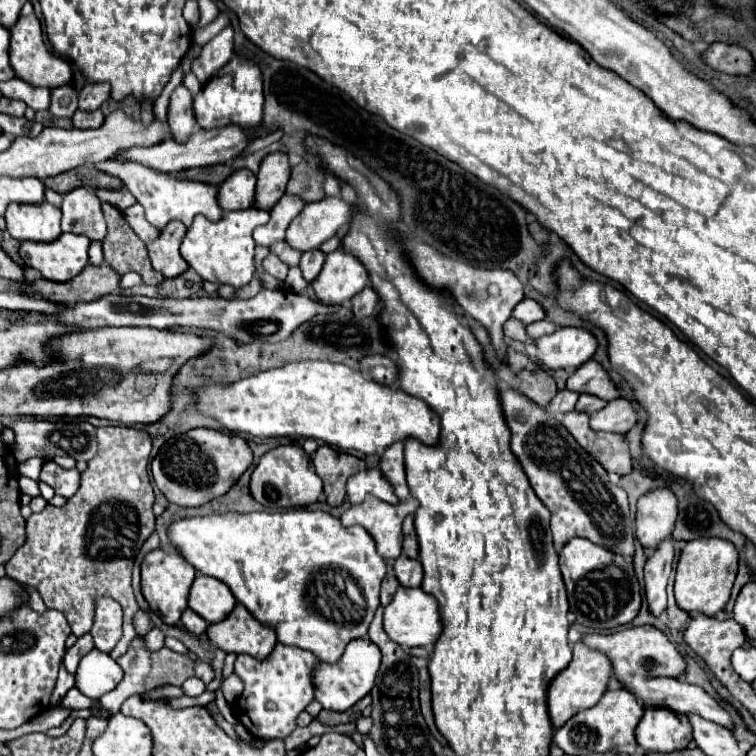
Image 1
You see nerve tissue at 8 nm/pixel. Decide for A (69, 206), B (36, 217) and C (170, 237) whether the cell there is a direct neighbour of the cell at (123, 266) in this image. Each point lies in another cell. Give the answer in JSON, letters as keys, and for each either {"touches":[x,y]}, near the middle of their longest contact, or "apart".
{"A":{"touches":[105,222]},"B":"apart","C":{"touches":[151,263]}}

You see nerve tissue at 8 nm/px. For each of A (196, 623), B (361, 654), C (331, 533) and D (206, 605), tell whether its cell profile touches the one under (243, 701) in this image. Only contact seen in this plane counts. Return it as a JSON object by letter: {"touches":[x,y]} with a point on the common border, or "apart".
{"A":"apart","B":{"touches":[311,679]},"C":{"touches":[300,647]},"D":"apart"}

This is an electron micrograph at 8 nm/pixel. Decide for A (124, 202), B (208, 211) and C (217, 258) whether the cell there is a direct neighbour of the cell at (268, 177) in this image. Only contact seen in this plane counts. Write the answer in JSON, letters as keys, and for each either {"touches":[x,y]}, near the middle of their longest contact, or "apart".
{"A":"apart","B":"apart","C":{"touches":[262,209]}}

